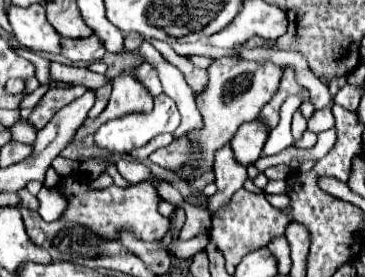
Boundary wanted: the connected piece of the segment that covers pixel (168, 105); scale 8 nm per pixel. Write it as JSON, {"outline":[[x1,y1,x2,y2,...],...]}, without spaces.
{"outline":[[160,94,154,97,154,110,152,114,132,114,126,118,118,118,118,120,110,120,106,124,102,124,96,132,94,132,94,144,106,152,114,152,114,154,126,154,132,152,140,146,144,146,148,140,152,140,154,136,162,134,162,132,174,132,180,124,180,114,178,108,174,106,174,100,166,94]]}

